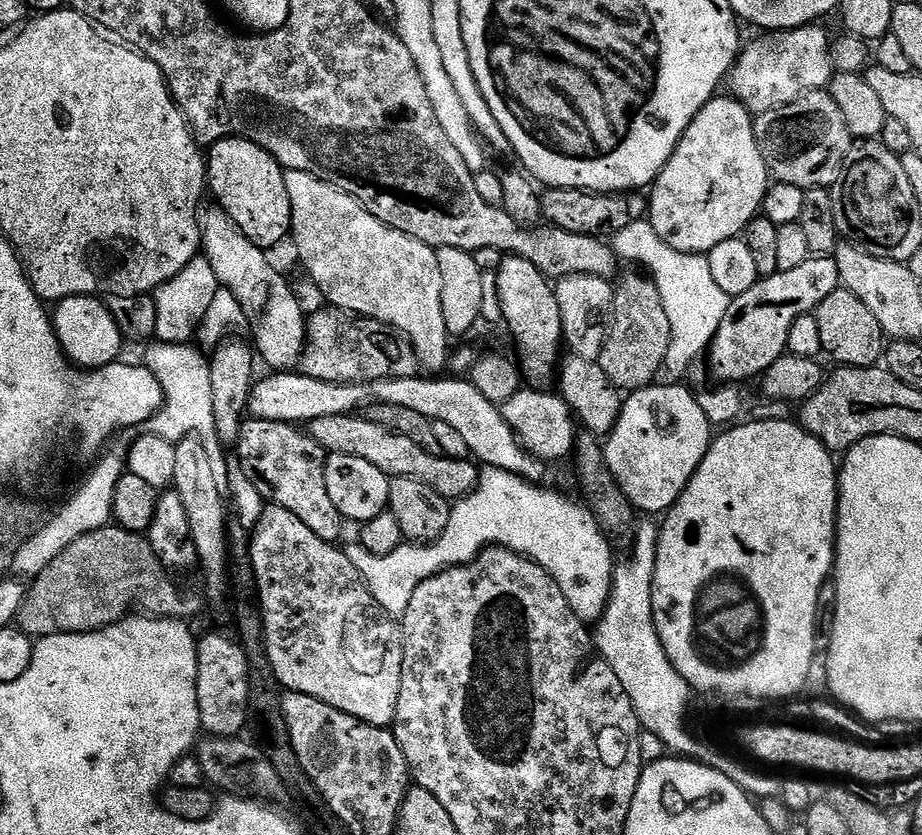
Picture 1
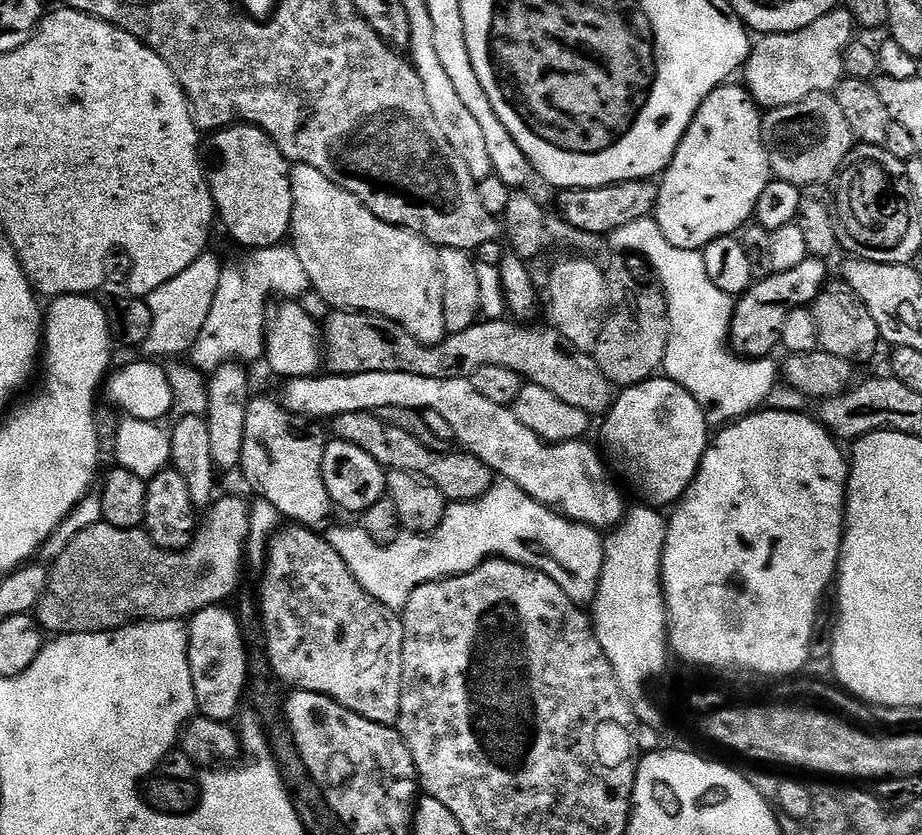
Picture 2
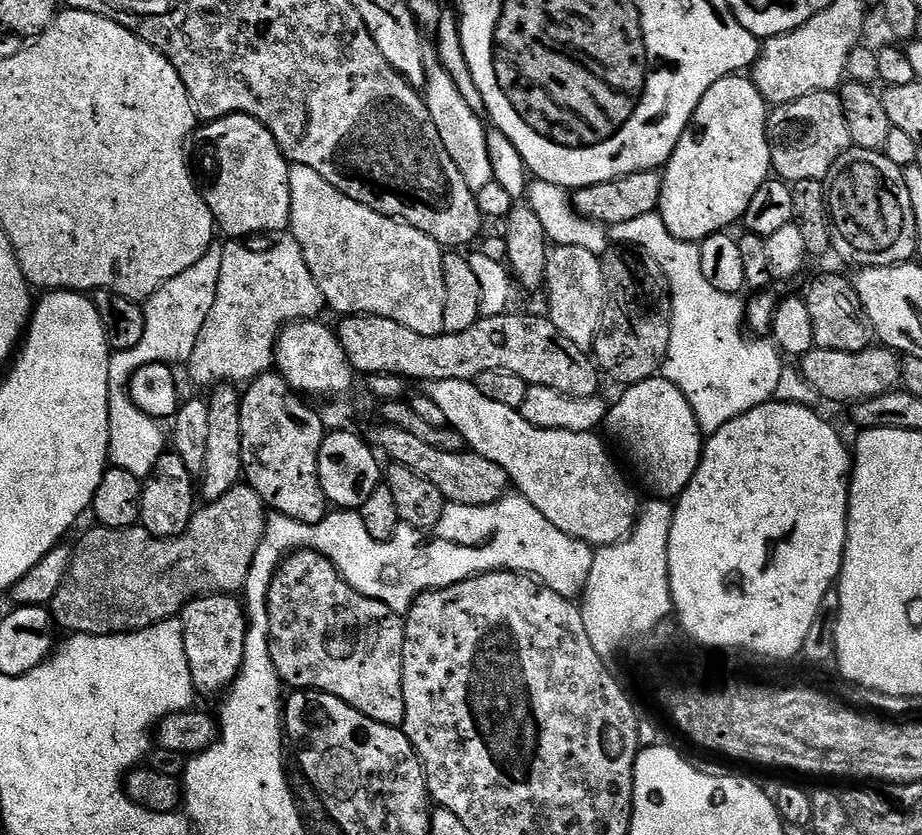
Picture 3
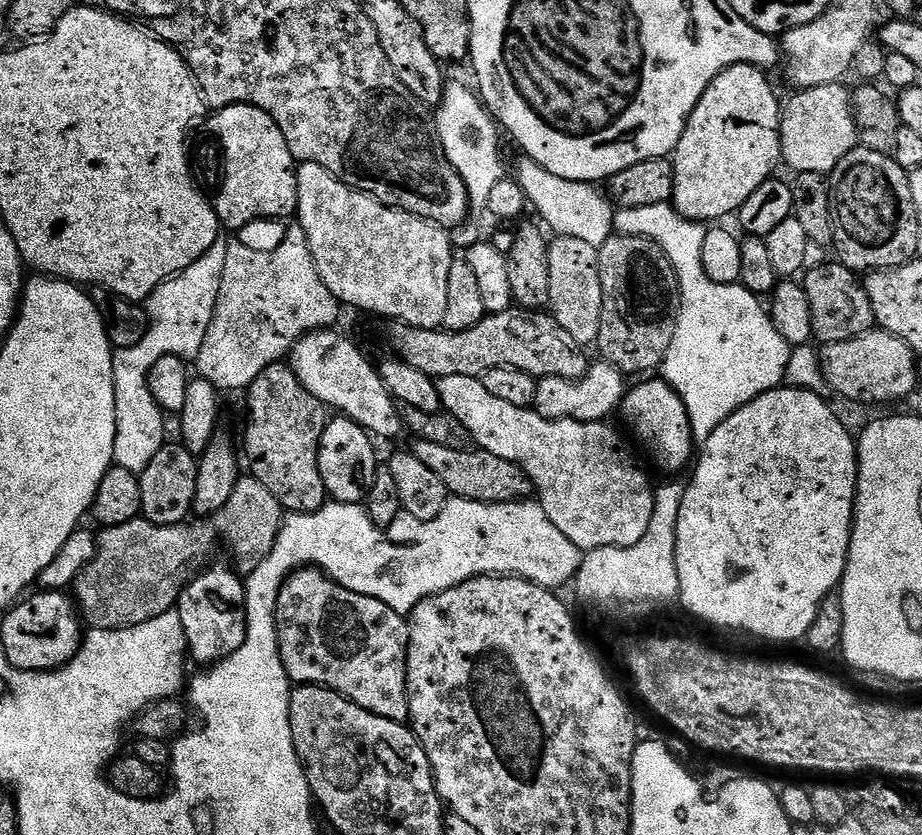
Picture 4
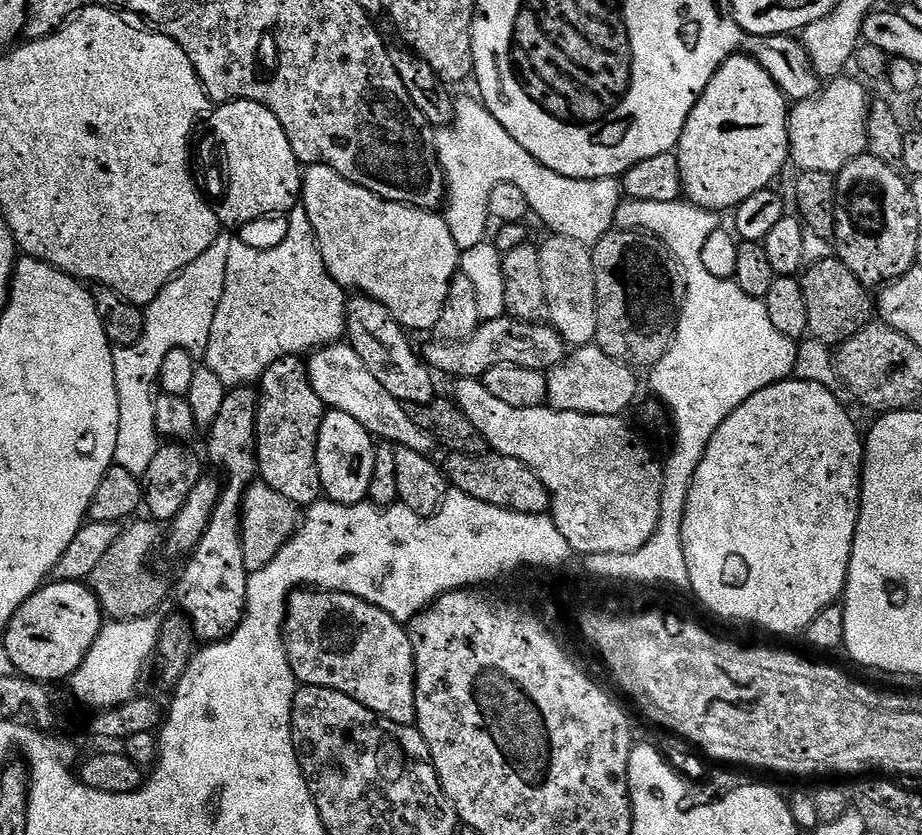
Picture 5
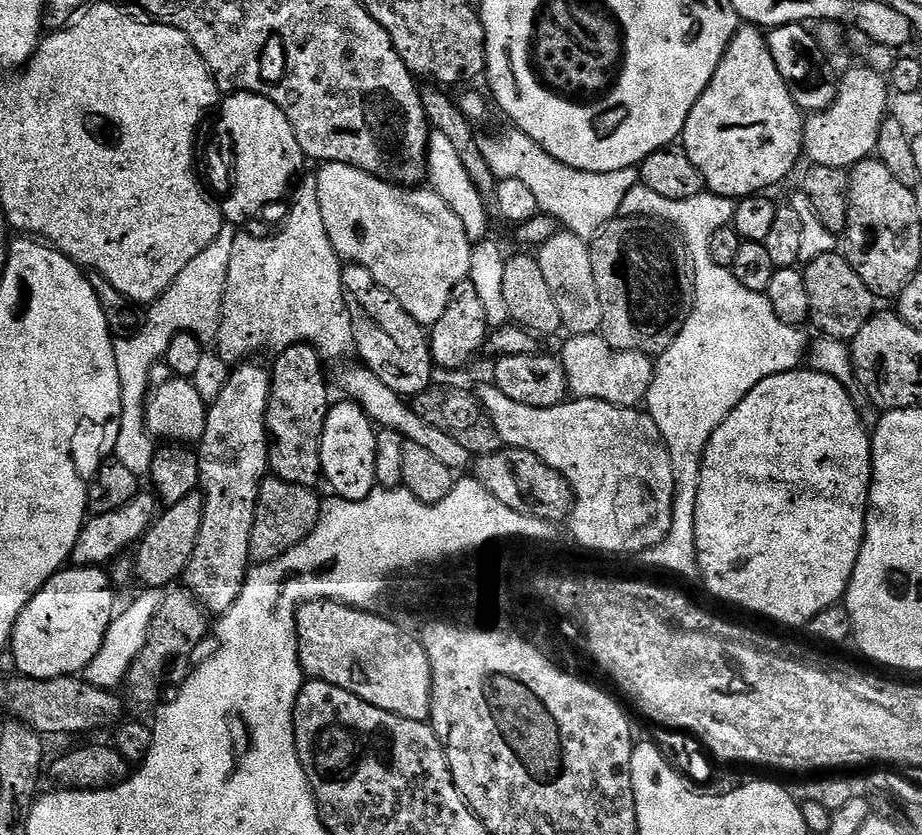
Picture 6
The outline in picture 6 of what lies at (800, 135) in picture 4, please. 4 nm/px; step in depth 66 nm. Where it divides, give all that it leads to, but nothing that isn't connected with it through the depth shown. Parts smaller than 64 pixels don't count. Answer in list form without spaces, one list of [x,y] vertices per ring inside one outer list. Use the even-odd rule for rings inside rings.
[[[867,66],[852,68],[838,80],[834,102],[826,110],[811,113],[804,121],[803,155],[818,166],[851,170],[876,151],[878,130],[889,115],[890,84]]]

